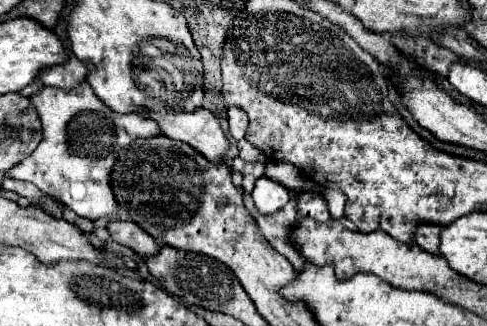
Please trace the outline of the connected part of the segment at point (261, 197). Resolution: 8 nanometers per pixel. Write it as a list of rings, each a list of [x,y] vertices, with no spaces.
[[[265,175],[257,179],[251,195],[253,195],[255,207],[259,209],[259,213],[265,213],[265,215],[281,209],[291,199],[291,193],[285,185],[281,185],[279,181],[273,181]]]

